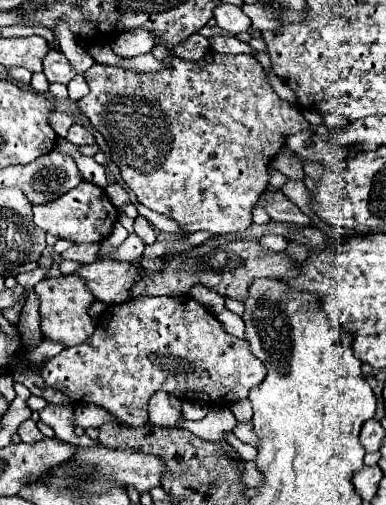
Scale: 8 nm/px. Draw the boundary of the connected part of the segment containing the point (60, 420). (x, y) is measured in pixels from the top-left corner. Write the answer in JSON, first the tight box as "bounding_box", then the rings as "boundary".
{"bounding_box":[39,405,99,447],"boundary":[[[47,405],[45,409],[39,411],[41,421],[49,427],[53,427],[55,435],[59,439],[65,439],[68,443],[81,447],[93,447],[99,445],[98,440],[89,439],[87,435],[77,437],[73,433],[73,405],[67,407],[57,407],[57,405]]]}

